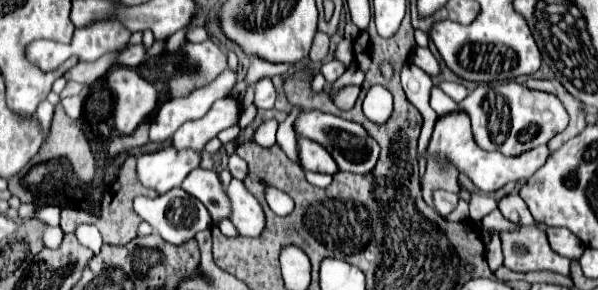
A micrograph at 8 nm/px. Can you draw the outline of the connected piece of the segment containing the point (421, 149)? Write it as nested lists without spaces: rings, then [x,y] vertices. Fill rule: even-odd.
[[[412,62],[402,66],[400,80],[402,80],[402,88],[404,88],[408,100],[420,110],[420,114],[424,118],[424,126],[422,126],[422,134],[420,134],[420,142],[418,142],[418,156],[426,158],[426,150],[428,150],[428,142],[430,142],[430,136],[432,136],[432,128],[434,128],[436,118],[438,118],[436,112],[428,104],[432,80],[430,80],[430,76],[424,70],[414,66]]]

